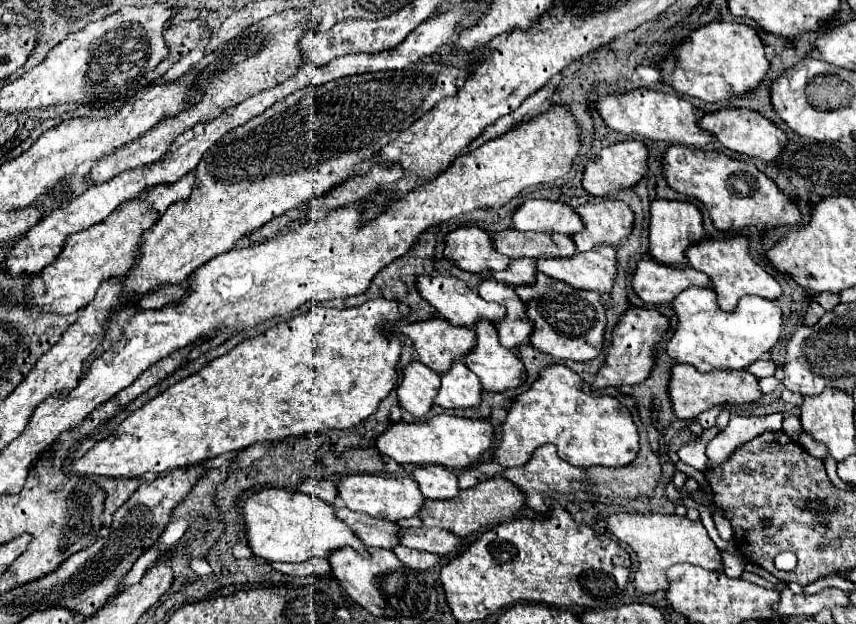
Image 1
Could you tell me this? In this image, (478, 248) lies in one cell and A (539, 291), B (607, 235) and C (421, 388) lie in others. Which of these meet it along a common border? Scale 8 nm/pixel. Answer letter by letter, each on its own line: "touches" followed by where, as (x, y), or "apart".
A: apart
B: apart
C: apart

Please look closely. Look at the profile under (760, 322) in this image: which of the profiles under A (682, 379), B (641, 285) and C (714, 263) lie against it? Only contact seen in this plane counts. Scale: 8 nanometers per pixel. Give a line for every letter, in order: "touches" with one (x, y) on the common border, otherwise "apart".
A: touches (709, 370)
B: touches (686, 288)
C: touches (739, 300)

